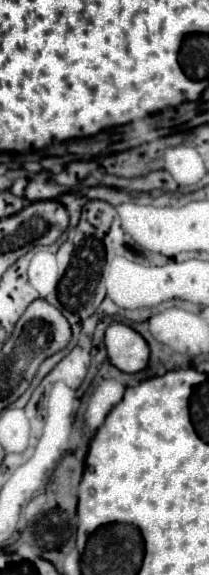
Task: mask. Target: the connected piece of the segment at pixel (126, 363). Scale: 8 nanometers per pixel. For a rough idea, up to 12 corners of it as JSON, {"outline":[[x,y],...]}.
{"outline":[[129,326],[105,330],[109,362],[121,372],[147,366],[149,346]]}

